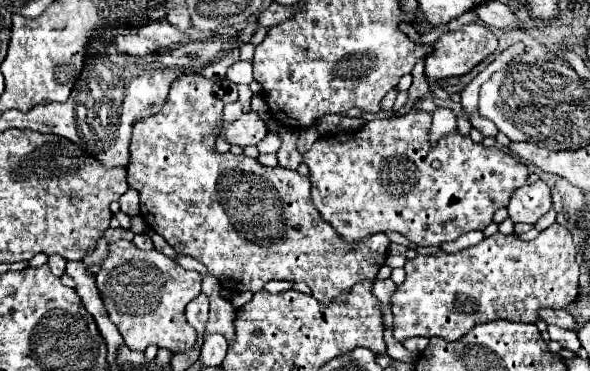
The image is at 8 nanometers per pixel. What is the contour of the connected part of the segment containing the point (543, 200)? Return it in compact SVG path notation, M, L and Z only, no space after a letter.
M535 181L531 185L519 187L507 205L513 223L537 223L551 209L551 189L545 181Z

